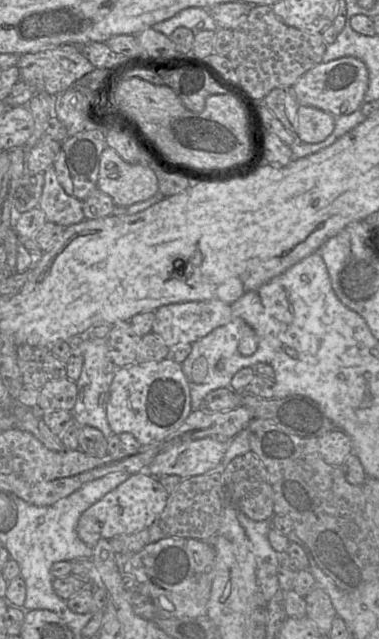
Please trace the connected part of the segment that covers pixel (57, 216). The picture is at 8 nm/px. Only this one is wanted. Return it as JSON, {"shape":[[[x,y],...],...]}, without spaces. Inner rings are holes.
{"shape":[[[49,167],[43,175],[44,184],[38,207],[44,211],[47,221],[67,227],[84,220],[82,201],[65,192],[54,168]]]}

